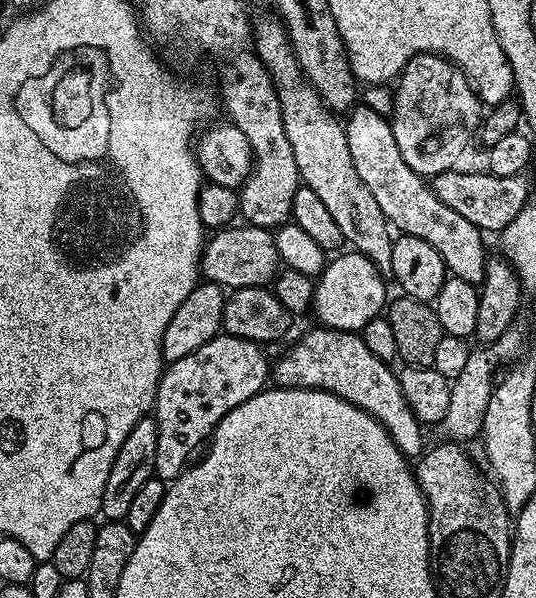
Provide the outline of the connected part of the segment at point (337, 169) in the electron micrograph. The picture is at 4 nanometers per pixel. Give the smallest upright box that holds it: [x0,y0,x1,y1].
[253,20,392,274]

